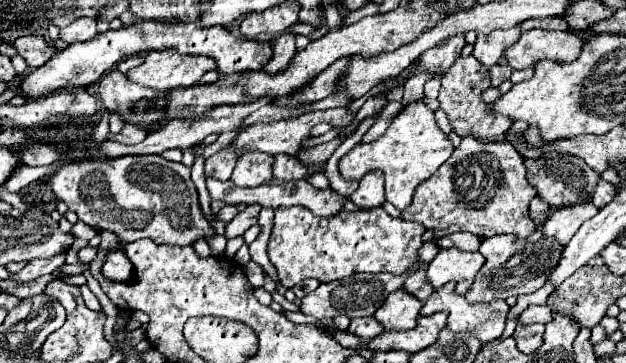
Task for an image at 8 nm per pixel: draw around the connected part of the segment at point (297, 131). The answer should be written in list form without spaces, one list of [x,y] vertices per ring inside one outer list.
[[[332,108],[332,110],[318,110],[318,112],[306,112],[302,116],[296,118],[286,118],[286,120],[278,120],[278,122],[270,122],[270,124],[252,124],[246,126],[238,132],[238,136],[228,144],[230,150],[238,152],[238,156],[244,156],[248,152],[266,152],[266,154],[288,154],[294,156],[300,150],[300,142],[304,138],[308,138],[308,132],[312,126],[320,124],[320,122],[328,122],[332,126],[338,126],[340,130],[344,130],[344,126],[348,126],[352,122],[352,114],[348,114],[346,108]]]

